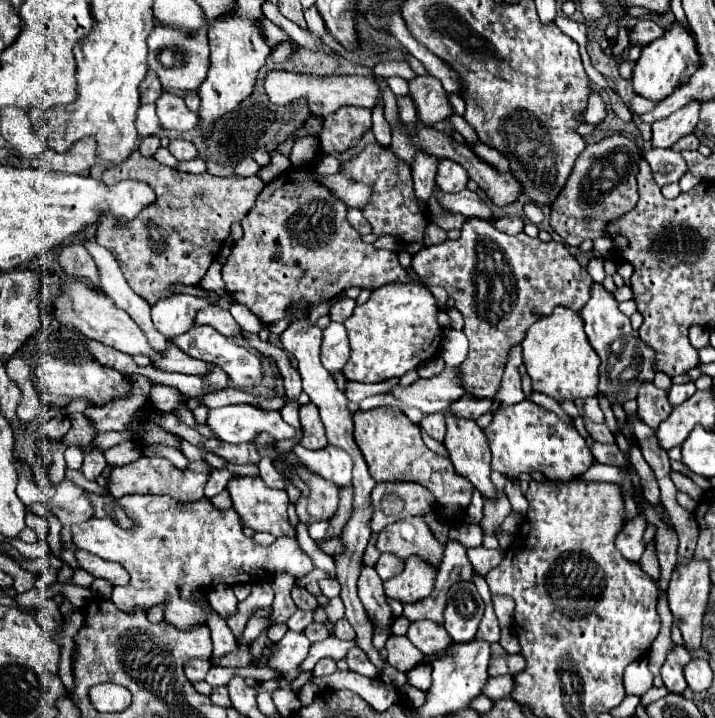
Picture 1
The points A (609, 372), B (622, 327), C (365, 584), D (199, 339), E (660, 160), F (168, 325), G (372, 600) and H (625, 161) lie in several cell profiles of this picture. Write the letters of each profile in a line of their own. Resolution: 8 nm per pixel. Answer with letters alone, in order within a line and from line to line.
A B
C G
D
E
F
H

